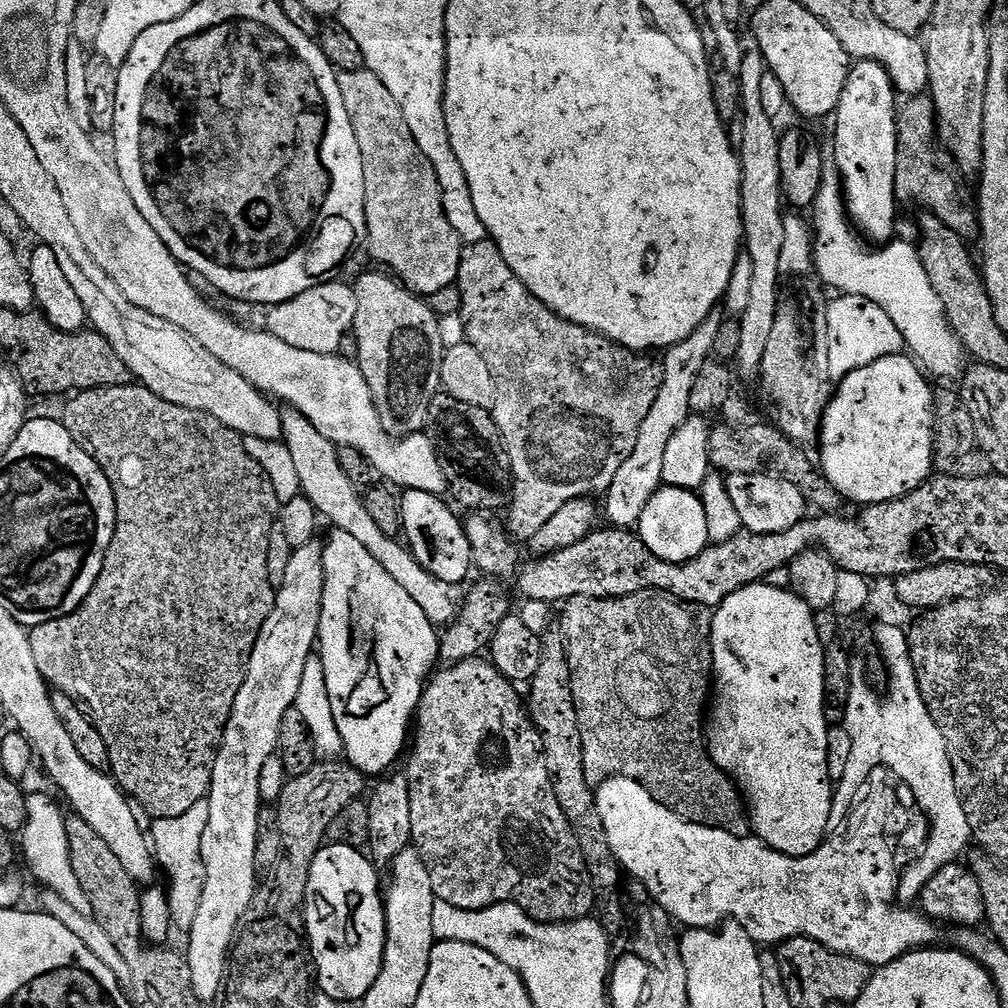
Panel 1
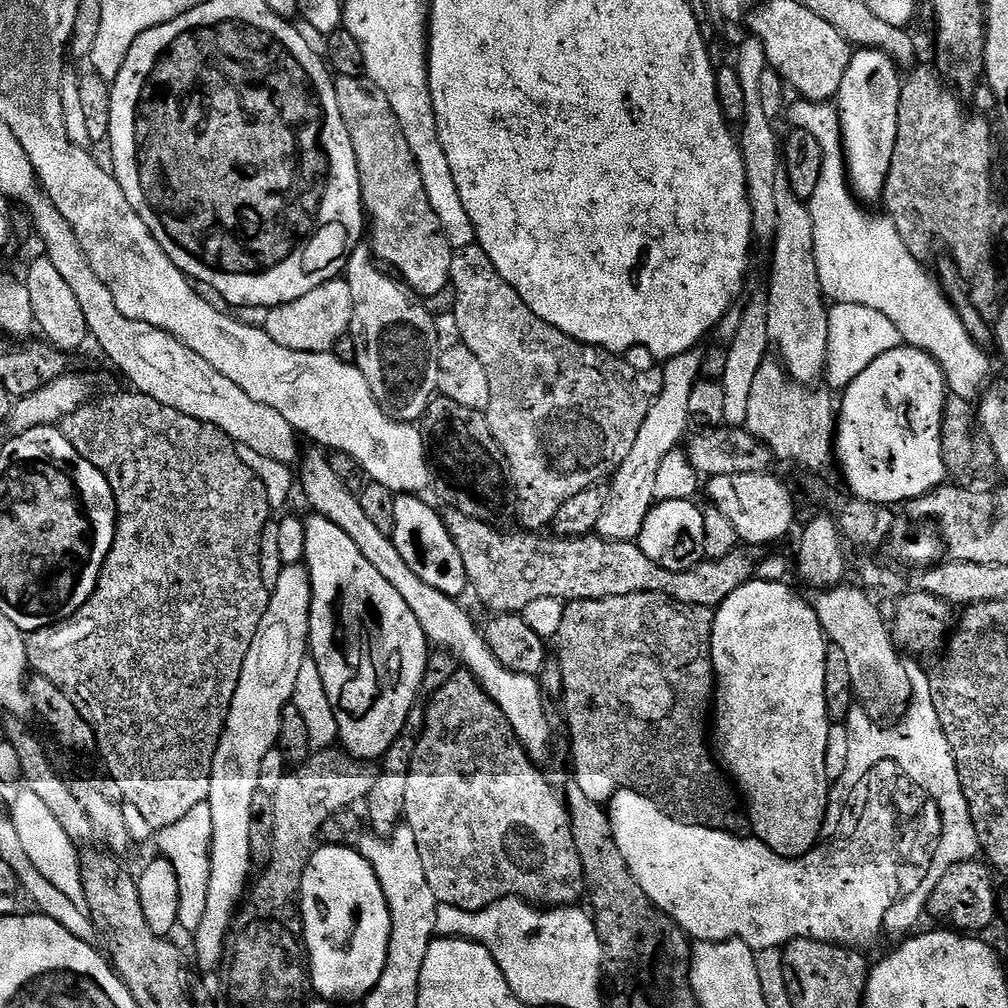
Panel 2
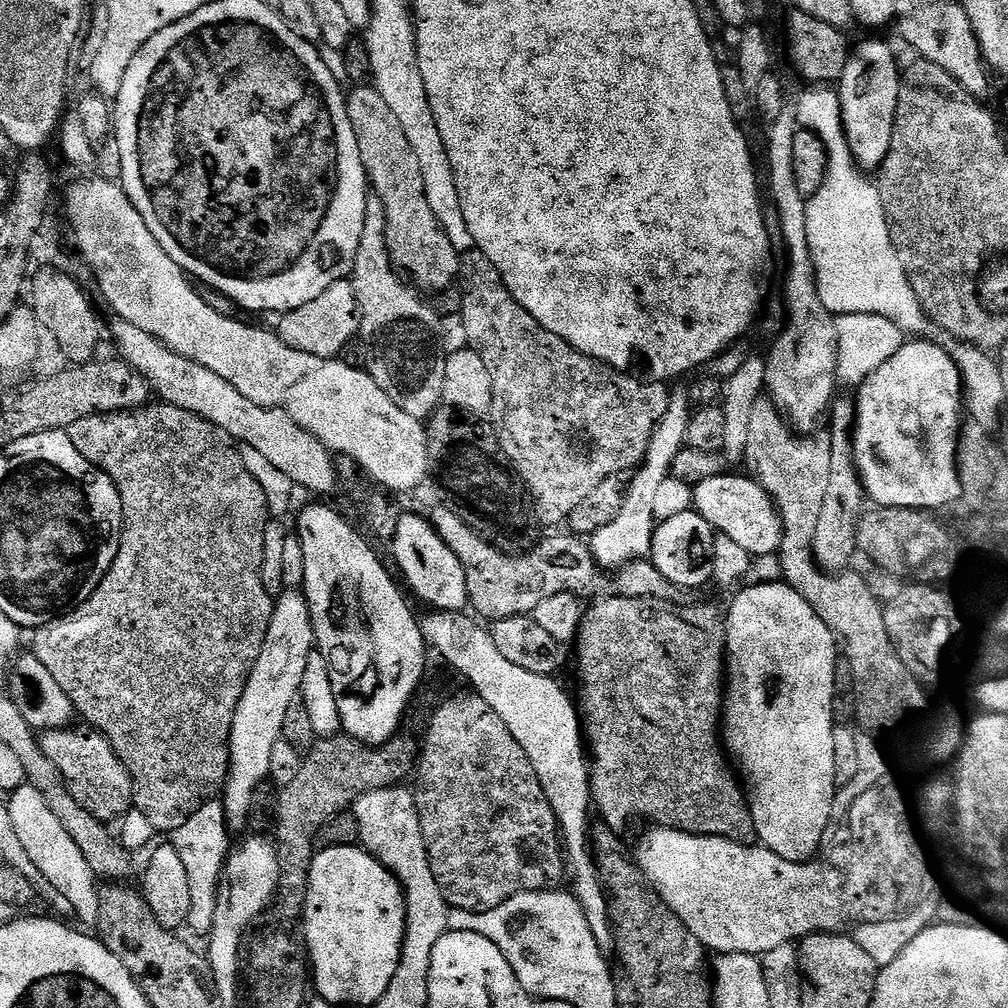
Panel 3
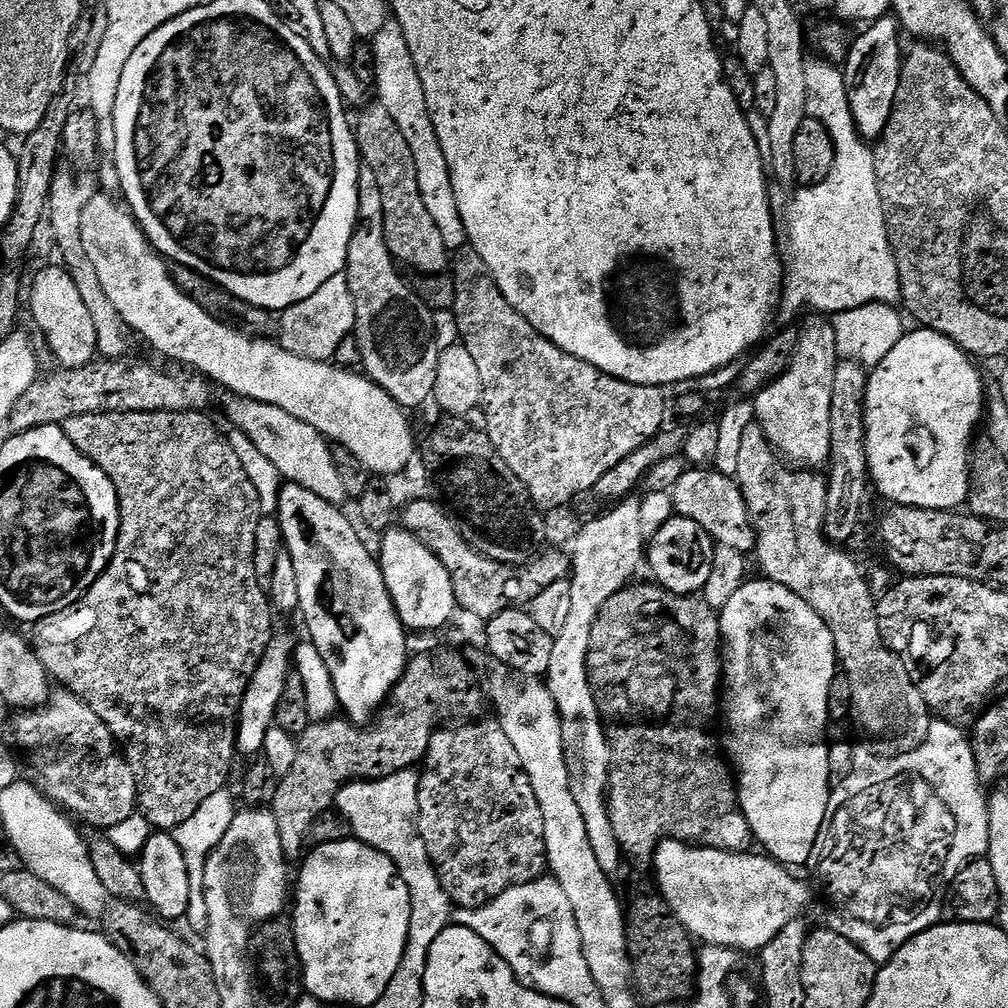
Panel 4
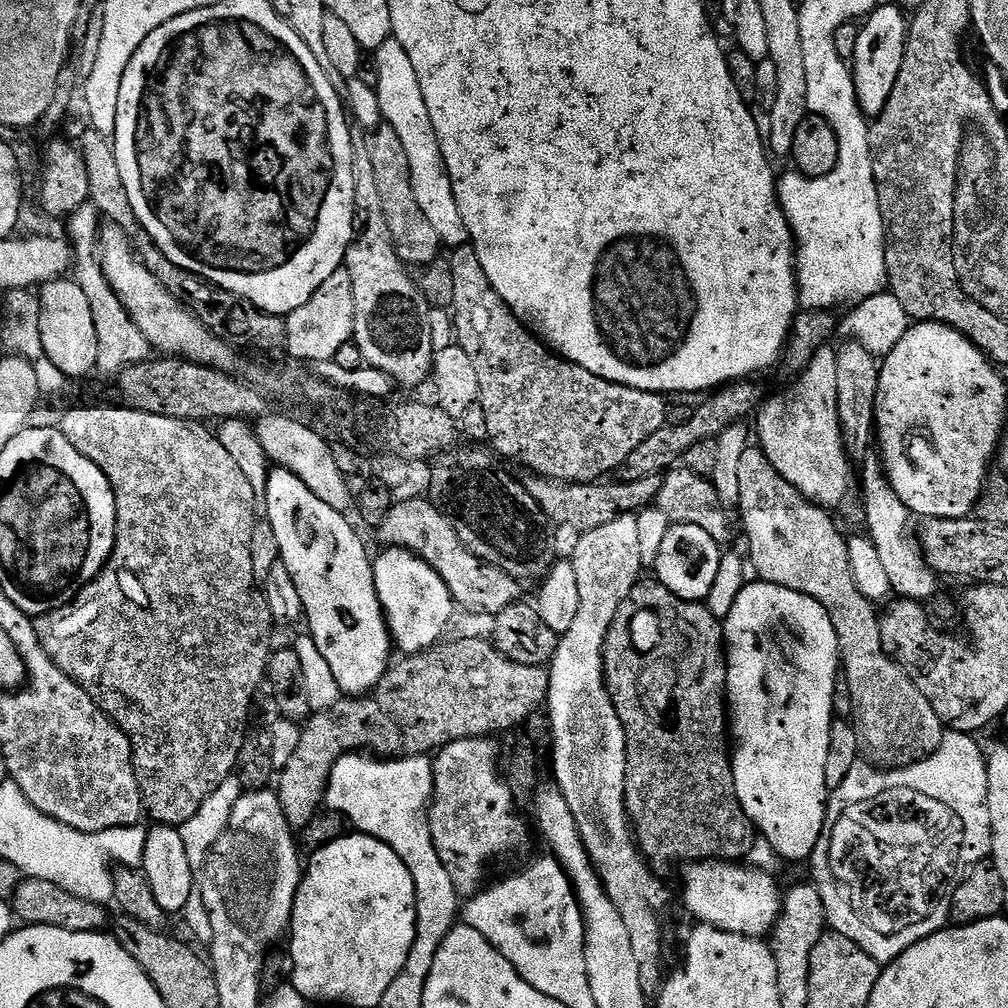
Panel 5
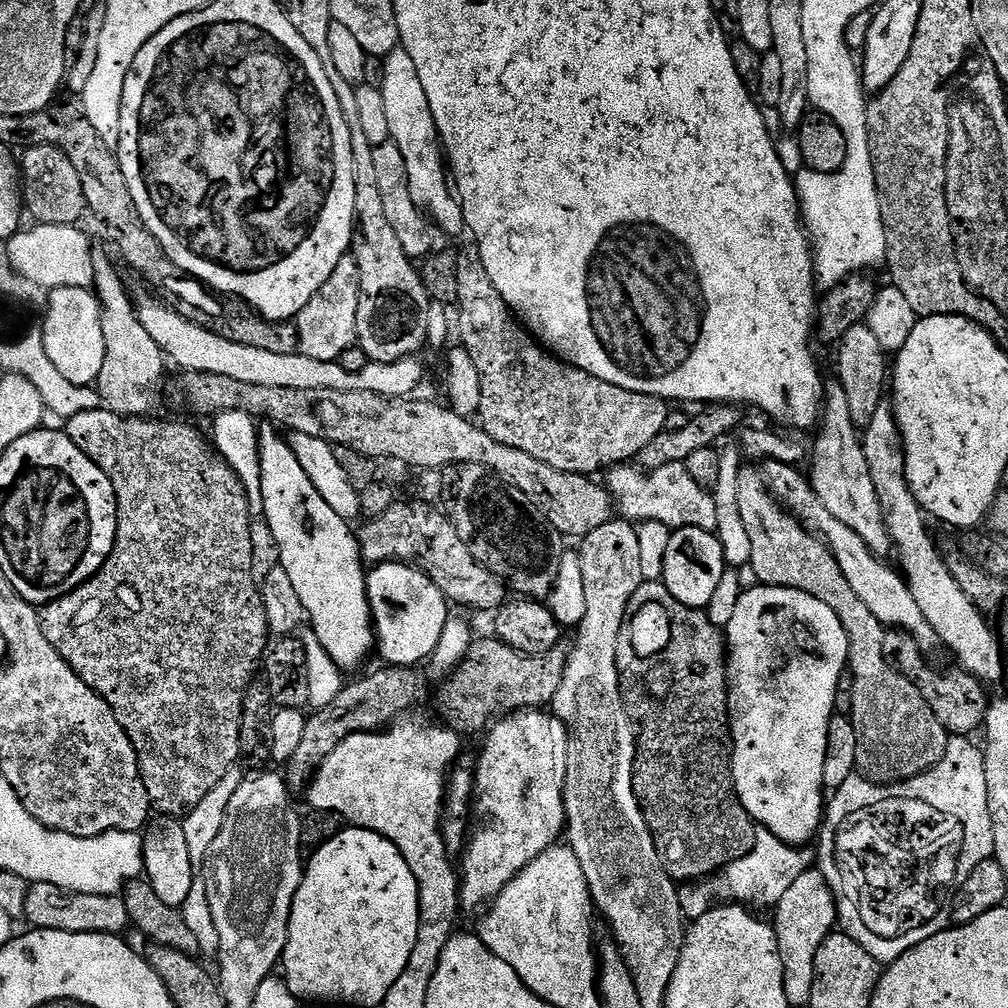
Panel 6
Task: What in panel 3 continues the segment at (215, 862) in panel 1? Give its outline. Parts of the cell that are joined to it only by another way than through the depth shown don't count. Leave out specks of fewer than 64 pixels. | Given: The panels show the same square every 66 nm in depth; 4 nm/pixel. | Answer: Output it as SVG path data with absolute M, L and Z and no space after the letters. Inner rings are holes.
M284 590L275 597L272 605L270 626L266 630L266 638L260 647L258 658L252 664L248 681L244 687L242 698L235 708L234 718L231 722L231 734L228 739L228 766L227 776L221 788L220 801L224 808L225 820L231 831L242 829L248 824L250 800L253 791L268 777L270 768L271 747L283 735L286 709L290 702L297 697L305 673L306 658L314 650L314 637L312 635L312 616L308 612L308 600L303 591Z

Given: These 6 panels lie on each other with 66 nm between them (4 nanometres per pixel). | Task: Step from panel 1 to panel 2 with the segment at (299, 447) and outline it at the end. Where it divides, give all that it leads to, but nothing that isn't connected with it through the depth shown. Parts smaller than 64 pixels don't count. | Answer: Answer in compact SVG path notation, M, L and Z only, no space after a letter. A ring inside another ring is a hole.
M324 450L316 451L320 452L305 451L299 465L300 472L298 468L298 480L299 483L300 480L304 483L304 496L312 503L311 511L326 517L336 526L342 526L342 530L346 530L346 534L354 538L354 544L358 546L358 550L362 550L366 562L370 562L370 566L374 566L374 570L378 570L378 574L382 574L382 578L386 578L386 582L390 582L390 586L394 586L394 590L402 594L406 606L414 610L414 616L418 618L429 641L437 649L452 653L455 659L471 672L473 678L484 687L488 697L500 707L516 737L523 741L529 756L537 762L543 762L548 756L548 747L552 744L552 720L548 717L547 706L544 705L546 696L540 687L539 679L506 670L506 666L502 666L502 662L494 658L494 650L490 650L483 631L479 627L476 629L471 614L460 605L461 601L442 594L442 590L434 590L434 586L426 586L426 582L422 582L422 578L418 578L414 570L410 570L410 566L398 552L398 546L394 546L392 537L382 534L382 530L378 530L378 526L370 522L366 510L362 510L359 495L348 489L351 488L349 481L336 471L329 453Z

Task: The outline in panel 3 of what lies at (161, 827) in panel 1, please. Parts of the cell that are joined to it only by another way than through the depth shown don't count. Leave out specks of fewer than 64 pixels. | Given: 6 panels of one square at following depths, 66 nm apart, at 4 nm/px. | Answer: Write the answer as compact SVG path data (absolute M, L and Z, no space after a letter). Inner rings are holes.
M216 798L201 804L185 820L183 826L170 836L171 845L181 855L190 884L190 910L186 924L188 928L192 927L201 934L207 934L212 930L218 887L222 880L224 861L230 851L228 836L230 829L225 820L224 808L221 801Z

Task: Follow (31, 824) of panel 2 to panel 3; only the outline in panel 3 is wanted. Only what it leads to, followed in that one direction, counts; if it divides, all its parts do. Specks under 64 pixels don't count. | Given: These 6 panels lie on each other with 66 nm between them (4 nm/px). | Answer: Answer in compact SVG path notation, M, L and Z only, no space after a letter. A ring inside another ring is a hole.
M25 783L18 791L11 793L6 800L10 819L18 832L19 841L26 846L31 861L45 876L46 881L59 891L73 907L73 917L80 919L88 926L95 925L98 918L98 902L100 901L98 878L90 870L86 858L82 858L82 850L74 846L70 834L62 830L58 818L54 818L50 806L46 806L46 798L33 784Z

